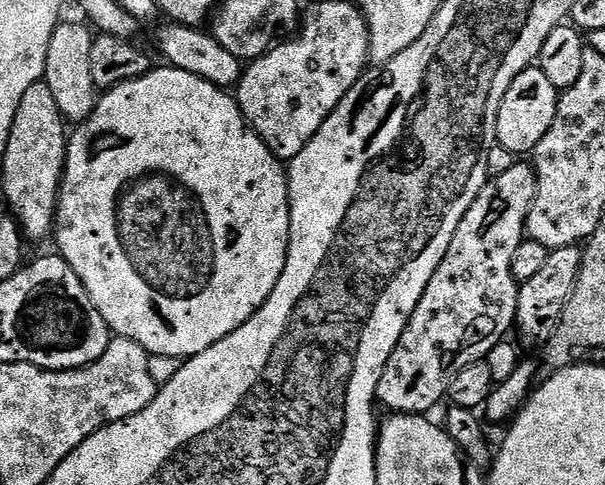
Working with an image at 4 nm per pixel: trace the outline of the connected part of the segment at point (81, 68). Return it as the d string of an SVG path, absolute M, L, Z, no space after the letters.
M68 20L58 23L51 36L45 65L44 81L54 93L61 114L71 124L85 122L97 106L99 97L91 73L91 44L95 36L92 29L85 26Z

